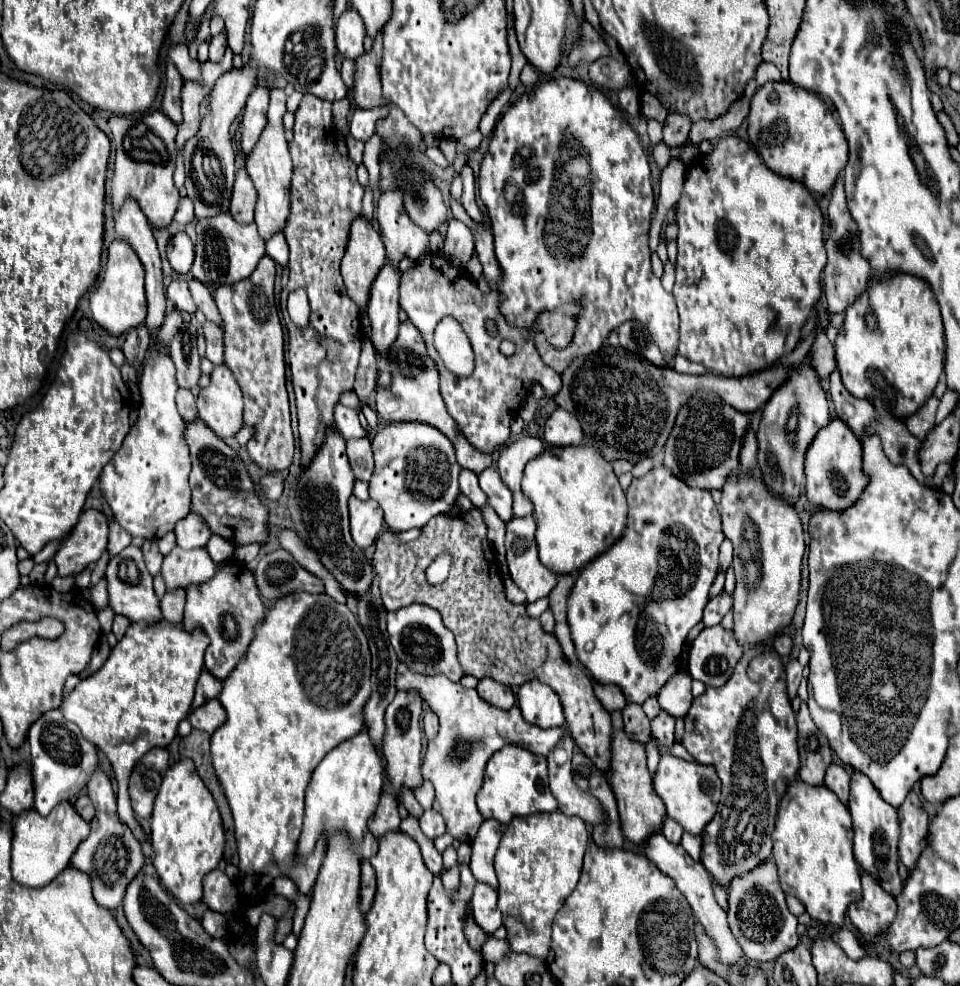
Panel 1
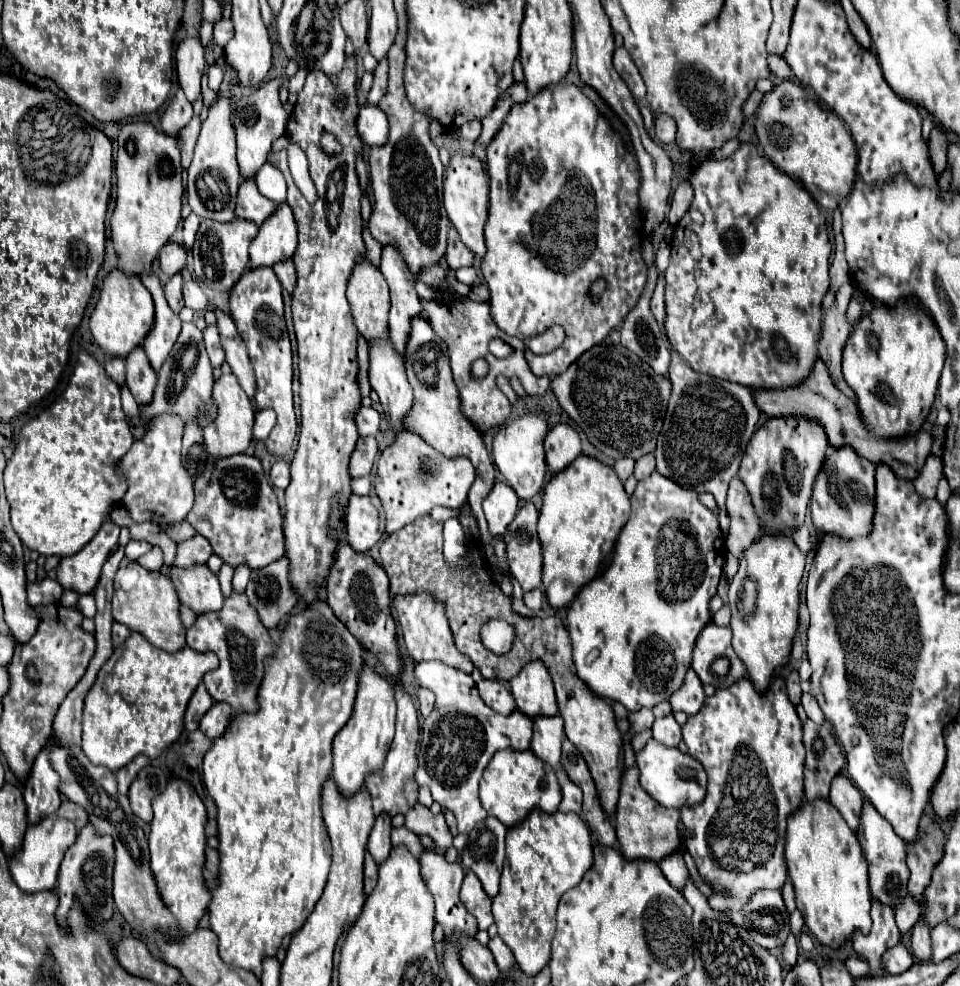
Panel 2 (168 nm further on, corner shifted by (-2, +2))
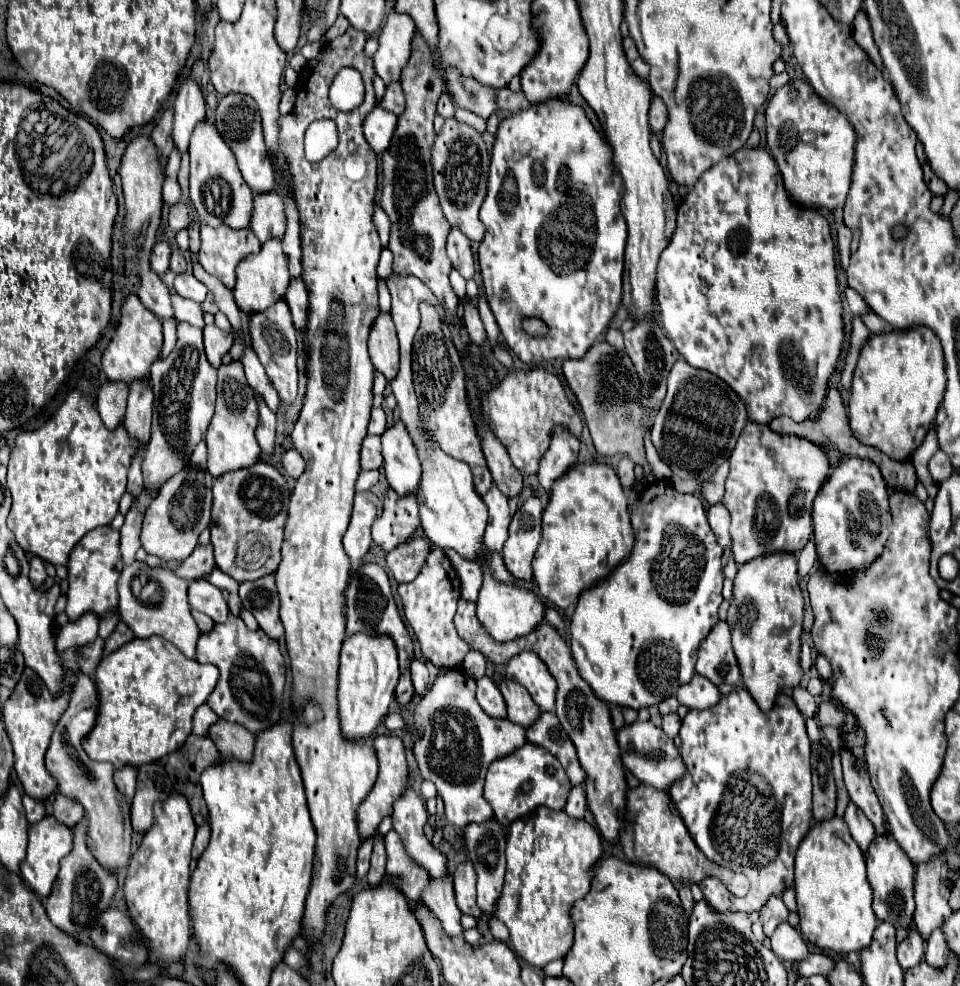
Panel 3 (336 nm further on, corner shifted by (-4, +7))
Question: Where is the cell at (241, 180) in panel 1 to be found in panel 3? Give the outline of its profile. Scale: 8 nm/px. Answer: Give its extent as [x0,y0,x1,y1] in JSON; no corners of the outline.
[249,192,285,242]

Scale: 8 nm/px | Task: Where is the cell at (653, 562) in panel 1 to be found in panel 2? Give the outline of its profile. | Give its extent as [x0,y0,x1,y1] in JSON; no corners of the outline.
[567,471,725,711]

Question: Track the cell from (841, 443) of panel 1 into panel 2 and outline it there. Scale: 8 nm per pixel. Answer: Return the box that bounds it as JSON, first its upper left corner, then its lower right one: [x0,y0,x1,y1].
[811,449,875,541]

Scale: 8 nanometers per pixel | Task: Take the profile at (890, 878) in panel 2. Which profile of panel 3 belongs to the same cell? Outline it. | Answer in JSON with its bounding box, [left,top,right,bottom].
[865,836,915,928]

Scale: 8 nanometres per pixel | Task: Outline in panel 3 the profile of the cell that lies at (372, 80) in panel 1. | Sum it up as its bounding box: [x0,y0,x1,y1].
[377,84,405,114]

